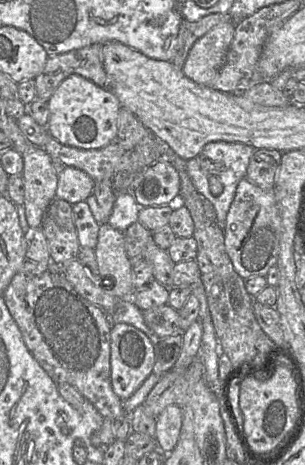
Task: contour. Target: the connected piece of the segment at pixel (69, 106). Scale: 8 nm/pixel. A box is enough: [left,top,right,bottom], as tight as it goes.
[47,74,120,149]

